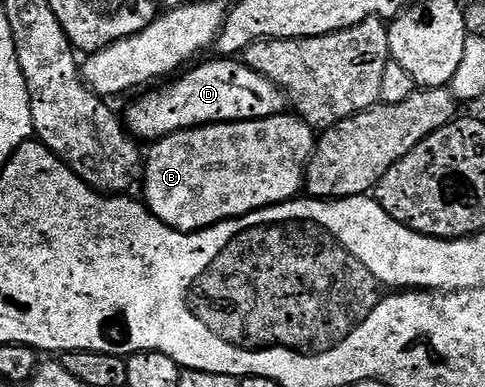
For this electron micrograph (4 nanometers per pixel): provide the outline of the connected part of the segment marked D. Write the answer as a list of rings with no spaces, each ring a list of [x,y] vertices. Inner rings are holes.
[[[215,59],[189,67],[168,82],[173,84],[157,92],[145,91],[140,94],[145,96],[138,97],[128,108],[127,131],[137,141],[155,142],[188,128],[203,128],[205,124],[231,124],[238,120],[265,120],[285,111],[286,93],[273,80],[239,59]]]

